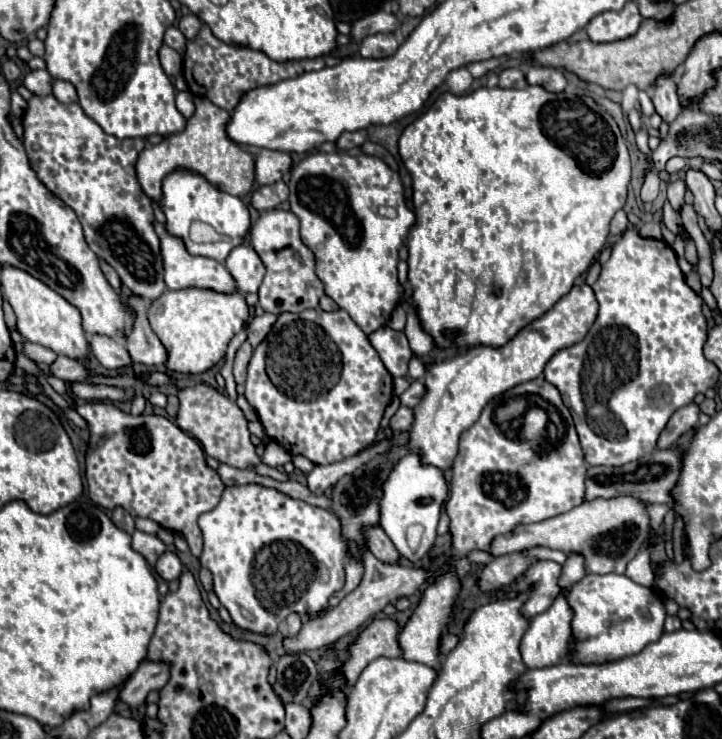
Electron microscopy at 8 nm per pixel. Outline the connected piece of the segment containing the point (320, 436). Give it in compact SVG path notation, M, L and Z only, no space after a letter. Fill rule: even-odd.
M313 308L313 310L303 310L299 314L281 314L277 318L277 322L273 324L271 332L267 334L267 338L255 348L253 358L249 362L247 368L247 382L245 382L245 398L249 400L249 404L255 408L267 436L271 440L275 440L277 444L281 444L289 454L301 454L305 458L309 458L313 464L333 464L333 462L341 462L353 454L357 454L359 450L363 450L365 446L369 446L369 442L375 440L379 422L383 418L383 412L391 400L391 392L393 392L393 378L387 372L387 368L383 366L381 358L377 356L375 348L371 346L367 334L349 318L349 314L345 314L345 310L335 310L335 312L325 312L321 308Z

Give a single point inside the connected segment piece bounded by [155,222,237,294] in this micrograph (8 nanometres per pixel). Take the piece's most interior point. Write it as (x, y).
(182, 270)

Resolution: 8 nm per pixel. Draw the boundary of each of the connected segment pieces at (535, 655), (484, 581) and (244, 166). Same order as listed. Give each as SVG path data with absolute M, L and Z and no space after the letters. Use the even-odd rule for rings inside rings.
M561 594L547 612L531 618L521 640L521 656L527 668L553 666L565 660L571 640L571 618L573 612L565 594Z
M531 548L525 554L515 552L515 554L507 554L507 556L497 556L493 562L489 562L479 580L477 586L483 592L495 592L503 586L511 586L529 566L533 566L535 560L553 560L563 564L567 560L567 554L561 550L551 550L551 548Z
M193 96L195 100L195 114L187 120L185 124L185 130L177 132L177 134L171 134L167 136L165 140L161 140L157 146L147 146L141 154L139 154L139 160L137 160L137 178L141 174L141 188L143 192L153 198L153 200L159 200L161 198L161 180L177 170L177 168L189 168L201 176L205 176L217 190L223 190L223 192L229 192L233 196L245 196L247 192L253 190L253 184L255 184L255 156L237 146L237 142L229 142L229 136L225 134L225 122L229 122L229 112L227 110L221 110L217 106L213 106L213 102L209 102L207 98L197 98Z

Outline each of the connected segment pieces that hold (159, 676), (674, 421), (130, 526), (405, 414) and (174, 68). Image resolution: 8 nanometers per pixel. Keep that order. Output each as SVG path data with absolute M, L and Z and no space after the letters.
M143 660L141 666L129 676L125 682L119 700L129 708L137 708L145 704L145 698L151 690L161 690L169 680L169 664L167 662L149 662Z
M687 404L683 408L679 408L667 422L665 430L661 432L659 440L657 440L657 448L669 448L673 446L685 432L691 432L697 426L697 418L699 418L699 406L697 404Z
M117 508L113 514L111 514L111 520L117 528L125 530L127 534L133 534L135 532L135 520L131 514L127 514L123 508Z
M401 406L395 412L395 416L391 418L391 422L389 422L389 426L391 426L393 432L397 432L397 430L409 430L411 424L413 424L413 410L407 408L407 406Z
M163 44L161 50L159 50L159 58L161 58L163 70L167 72L167 76L181 74L181 70L183 70L183 56L177 50L173 50L173 48Z

